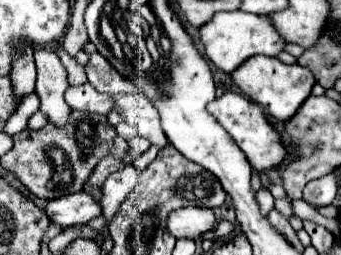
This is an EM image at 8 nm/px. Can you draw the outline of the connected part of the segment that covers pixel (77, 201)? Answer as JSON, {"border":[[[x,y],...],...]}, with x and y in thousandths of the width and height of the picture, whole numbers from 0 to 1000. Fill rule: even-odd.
{"border":[[[232,749],[220,765],[173,773],[161,788],[138,796],[138,851],[179,882],[179,890],[214,890],[214,882],[249,882],[267,859],[296,843],[296,796],[279,788],[261,757]]]}

